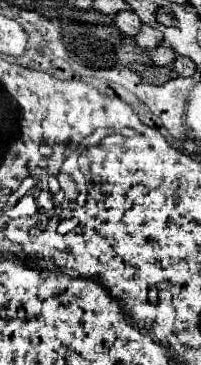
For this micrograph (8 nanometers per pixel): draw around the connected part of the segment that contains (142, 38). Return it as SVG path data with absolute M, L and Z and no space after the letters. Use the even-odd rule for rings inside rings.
M143 25L141 31L137 33L135 41L137 41L143 49L151 51L151 49L155 49L155 47L159 47L159 45L163 43L163 33L157 31L157 29L153 29L153 27L149 27L149 25Z

